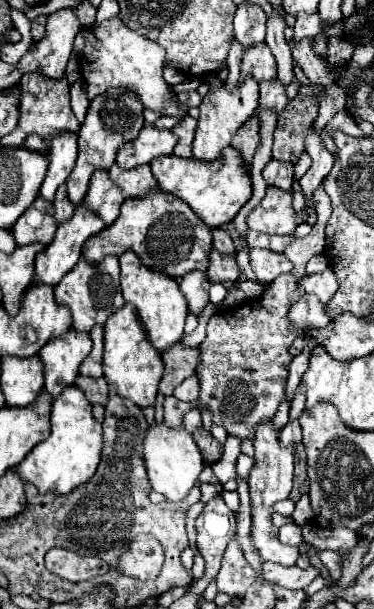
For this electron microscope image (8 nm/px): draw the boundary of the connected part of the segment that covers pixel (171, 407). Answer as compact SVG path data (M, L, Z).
M175 396L165 398L165 424L167 426L179 426L183 414L189 410L189 402L181 402Z

